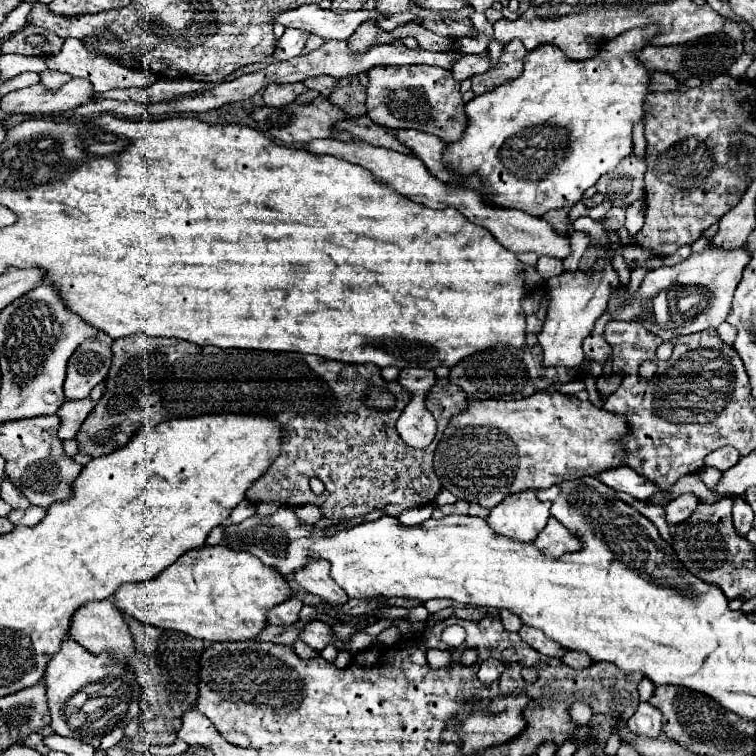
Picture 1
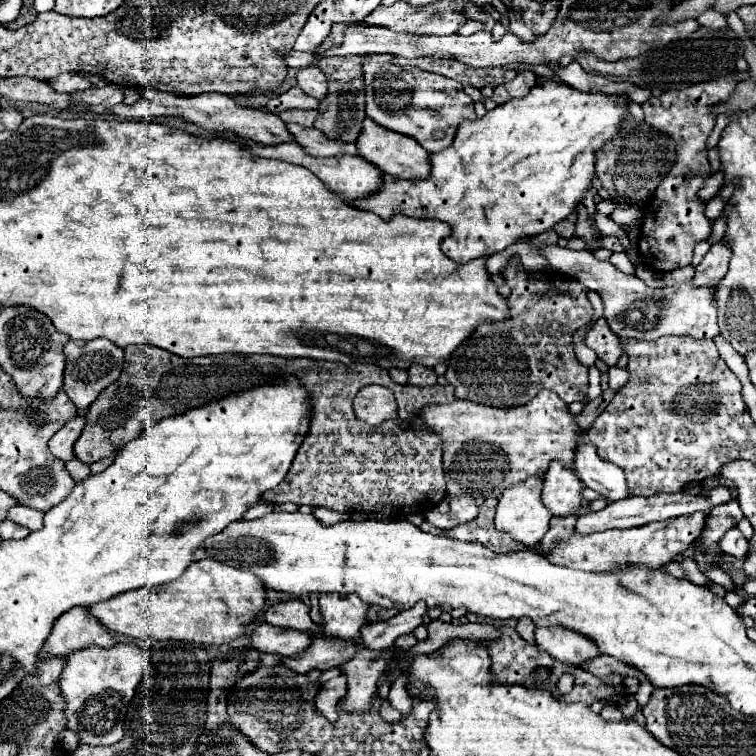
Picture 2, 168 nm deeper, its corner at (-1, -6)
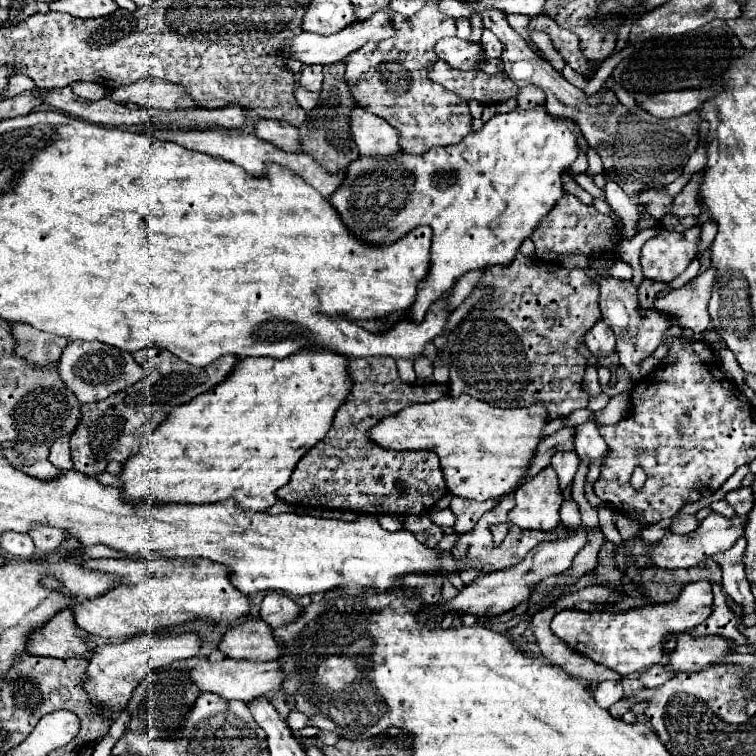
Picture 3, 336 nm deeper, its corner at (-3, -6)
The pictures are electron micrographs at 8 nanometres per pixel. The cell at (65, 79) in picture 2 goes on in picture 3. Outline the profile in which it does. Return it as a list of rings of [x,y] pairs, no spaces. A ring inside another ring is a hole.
[[[74,83],[72,85],[72,91],[82,97],[82,99],[88,99],[88,101],[94,101],[94,99],[102,99],[106,95],[106,89],[104,87],[98,87],[96,83]]]

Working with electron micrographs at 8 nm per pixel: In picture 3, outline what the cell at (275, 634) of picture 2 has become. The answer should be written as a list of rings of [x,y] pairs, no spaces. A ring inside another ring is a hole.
[[[262,619],[244,621],[232,629],[228,629],[218,649],[228,659],[246,659],[246,661],[272,661],[278,657],[278,643],[272,637],[272,627],[262,623]]]

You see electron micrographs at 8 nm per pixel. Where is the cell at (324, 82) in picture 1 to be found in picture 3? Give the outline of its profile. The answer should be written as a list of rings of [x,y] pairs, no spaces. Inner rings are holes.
[[[308,65],[300,71],[300,85],[310,91],[322,89],[322,65]]]

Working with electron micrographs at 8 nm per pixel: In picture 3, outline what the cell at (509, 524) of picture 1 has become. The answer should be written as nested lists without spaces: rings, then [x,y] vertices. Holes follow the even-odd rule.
[[[546,467],[536,477],[524,481],[514,491],[514,501],[516,507],[510,513],[514,525],[540,531],[554,529],[560,523],[560,505],[564,501],[556,471]]]

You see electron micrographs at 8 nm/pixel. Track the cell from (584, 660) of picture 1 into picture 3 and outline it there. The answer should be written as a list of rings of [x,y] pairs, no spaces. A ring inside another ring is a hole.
[[[654,665],[654,667],[650,667],[650,671],[642,673],[640,683],[642,683],[642,687],[660,687],[674,675],[676,675],[674,671],[666,671],[662,665]]]

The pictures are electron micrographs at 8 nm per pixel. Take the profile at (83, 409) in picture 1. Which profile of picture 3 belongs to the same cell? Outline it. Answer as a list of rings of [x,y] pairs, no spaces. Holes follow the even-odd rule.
[[[68,437],[56,439],[56,443],[50,447],[50,463],[58,467],[60,471],[72,469],[72,459],[70,459],[70,447],[68,447]]]

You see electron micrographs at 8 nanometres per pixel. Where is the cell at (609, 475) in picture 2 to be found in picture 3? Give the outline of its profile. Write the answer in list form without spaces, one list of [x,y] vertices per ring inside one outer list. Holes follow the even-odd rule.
[[[586,421],[582,425],[576,425],[574,447],[576,447],[576,453],[582,461],[600,459],[608,451],[608,445],[602,439],[602,435],[600,435],[594,421]]]

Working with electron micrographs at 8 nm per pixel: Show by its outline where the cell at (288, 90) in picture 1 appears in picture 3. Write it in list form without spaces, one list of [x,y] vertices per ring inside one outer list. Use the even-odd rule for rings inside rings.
[[[302,87],[296,91],[296,101],[298,101],[298,105],[300,105],[304,111],[314,109],[316,103],[318,103],[318,97],[320,97],[320,93],[312,93],[312,91],[306,91],[306,89],[302,89]]]

